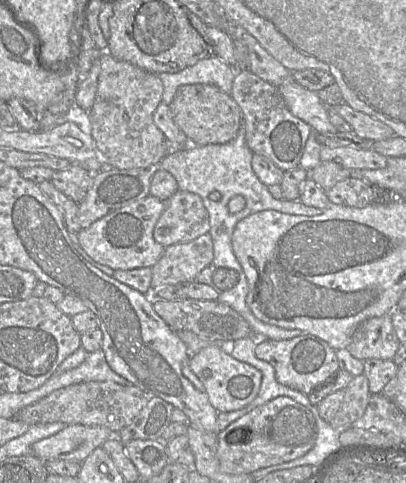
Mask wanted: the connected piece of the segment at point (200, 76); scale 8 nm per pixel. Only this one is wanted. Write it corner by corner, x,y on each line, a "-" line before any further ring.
218,57
200,60
177,73
158,73
157,76
164,86
162,102
168,106
181,85
213,84
224,93
230,94
234,81
232,67

